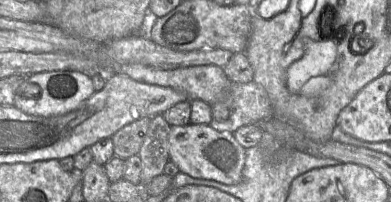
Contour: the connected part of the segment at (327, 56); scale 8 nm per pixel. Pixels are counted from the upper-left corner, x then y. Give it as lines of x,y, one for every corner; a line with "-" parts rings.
307,40
304,55
287,69
287,87
300,93
302,86
312,77
331,76
337,58
337,40

